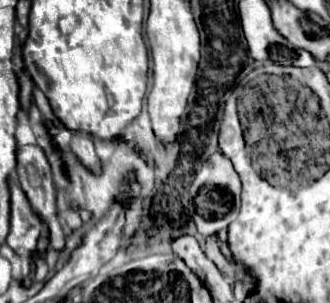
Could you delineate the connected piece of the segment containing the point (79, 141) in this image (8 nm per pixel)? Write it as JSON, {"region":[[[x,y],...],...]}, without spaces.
{"region":[[[72,134],[72,140],[70,140],[70,148],[72,148],[72,152],[76,154],[76,158],[88,168],[88,170],[92,170],[92,172],[100,172],[100,160],[98,160],[98,156],[96,156],[96,152],[94,152],[94,144],[92,144],[92,140],[86,136],[86,134]]]}

